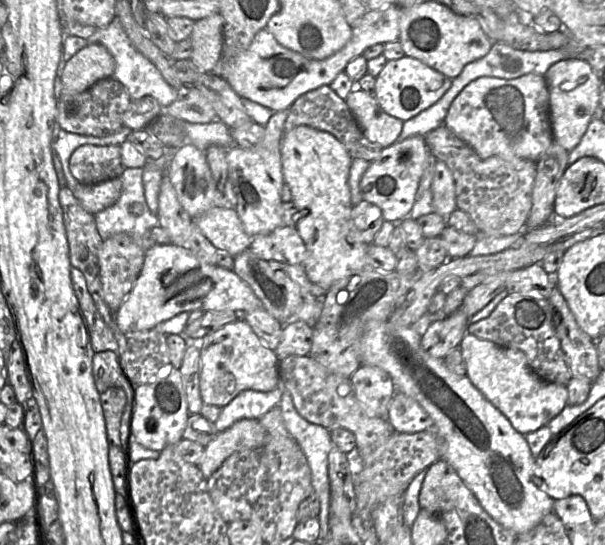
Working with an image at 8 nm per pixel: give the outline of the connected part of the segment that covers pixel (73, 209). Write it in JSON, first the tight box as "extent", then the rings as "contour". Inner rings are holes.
{"extent":[58,186,127,354],"contour":[[[67,186],[60,187],[58,198],[63,211],[63,224],[65,226],[69,245],[69,258],[71,266],[80,270],[84,275],[87,289],[92,296],[95,306],[104,322],[112,330],[118,343],[119,354],[121,354],[125,351],[127,340],[126,336],[120,331],[118,327],[117,311],[109,308],[103,299],[99,267],[99,249],[103,241],[96,227],[95,215],[86,211],[81,206],[79,201],[73,195],[72,191]]]}

